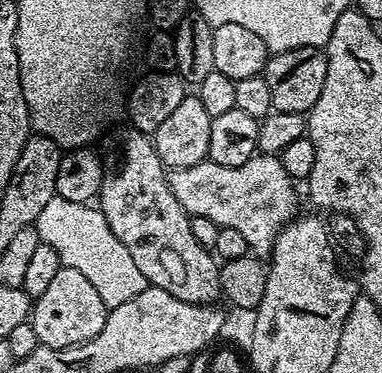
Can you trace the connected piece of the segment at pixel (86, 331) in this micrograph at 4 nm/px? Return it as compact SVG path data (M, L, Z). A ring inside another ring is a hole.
M62 266L47 292L32 303L31 321L40 345L66 350L69 346L80 346L82 342L91 341L105 326L106 313L107 307L103 300L99 300L99 292L95 292L91 280L87 280L83 272L75 272L75 268Z

